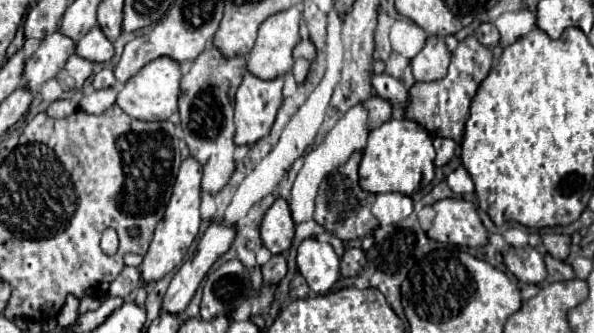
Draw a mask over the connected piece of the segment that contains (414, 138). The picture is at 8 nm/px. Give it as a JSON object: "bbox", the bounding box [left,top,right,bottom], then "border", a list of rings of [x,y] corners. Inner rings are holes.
{"bbox":[359,119,435,195],"border":[[[389,119],[369,133],[369,141],[359,165],[359,185],[363,191],[371,193],[397,191],[403,195],[415,195],[419,189],[425,189],[433,181],[433,159],[435,147],[427,129],[409,119]]]}

